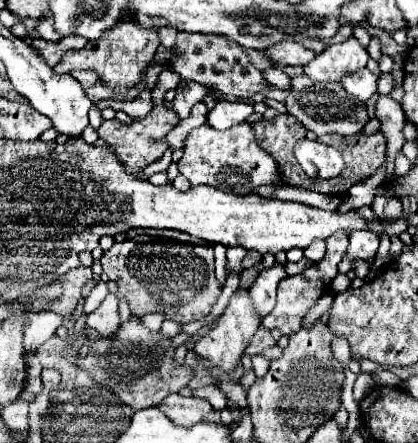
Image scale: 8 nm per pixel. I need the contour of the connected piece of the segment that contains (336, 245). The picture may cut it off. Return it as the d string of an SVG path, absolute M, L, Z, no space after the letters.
M338 231L336 235L332 235L332 239L326 239L328 245L328 253L324 257L322 263L314 263L312 267L304 269L302 273L294 275L294 277L286 277L280 281L278 285L278 297L276 297L276 307L272 309L270 315L266 315L262 319L262 325L266 329L280 329L284 335L292 335L302 327L302 319L306 315L306 311L330 289L330 281L332 277L338 273L338 263L344 257L344 251L348 249L348 235L344 235L344 231Z

